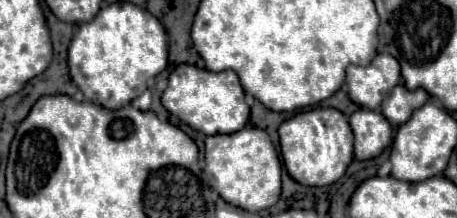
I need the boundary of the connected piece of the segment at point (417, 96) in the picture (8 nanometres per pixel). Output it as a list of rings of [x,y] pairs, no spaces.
[[[398,84],[382,102],[382,114],[388,118],[388,122],[392,122],[394,126],[400,126],[404,122],[408,122],[408,118],[412,116],[412,112],[416,108],[420,108],[422,104],[426,104],[428,100],[428,92],[422,88],[416,90],[408,90],[404,84]]]

